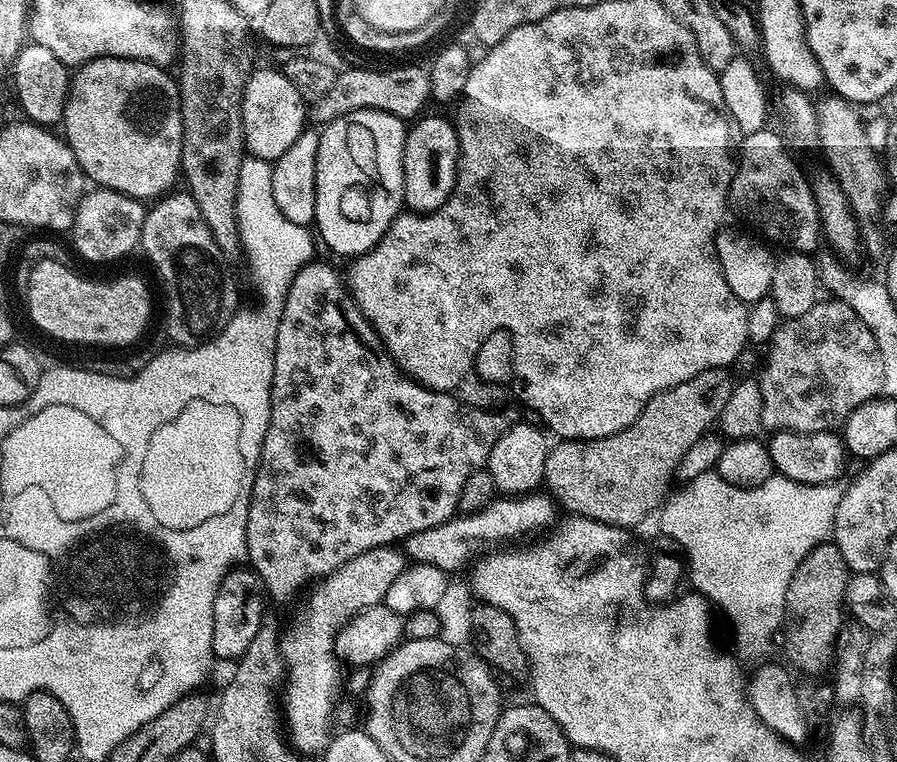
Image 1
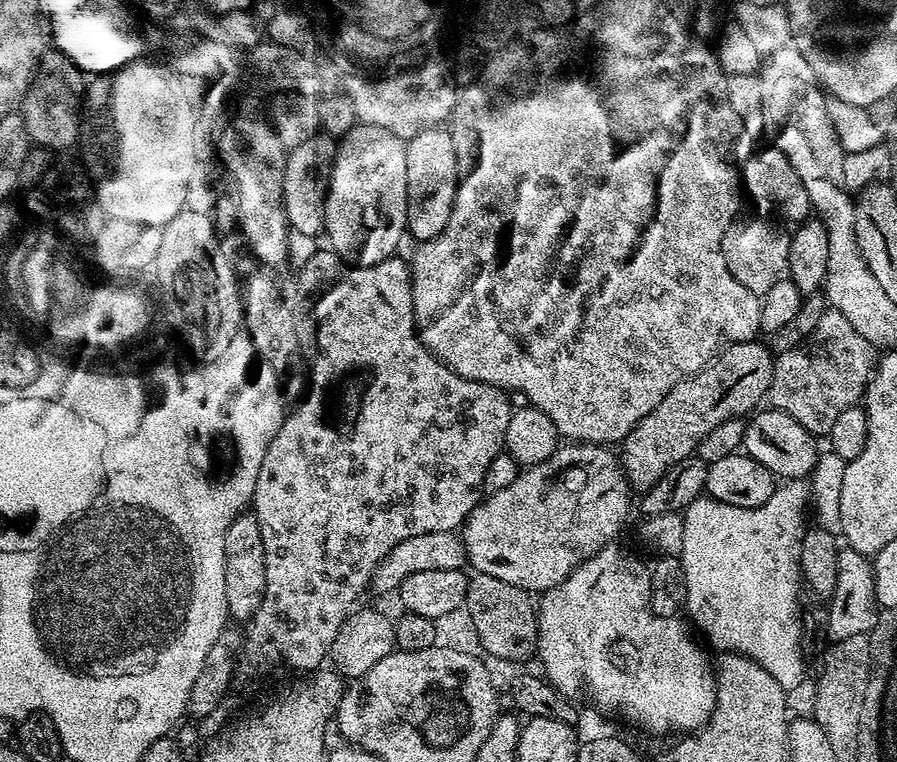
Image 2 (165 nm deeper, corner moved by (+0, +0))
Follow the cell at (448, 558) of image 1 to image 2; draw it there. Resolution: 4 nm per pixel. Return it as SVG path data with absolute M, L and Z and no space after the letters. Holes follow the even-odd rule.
M565 443L546 462L525 467L506 490L485 495L462 525L471 571L502 578L529 594L543 594L599 548L609 547L628 516L630 493L617 453L612 451L599 444Z

